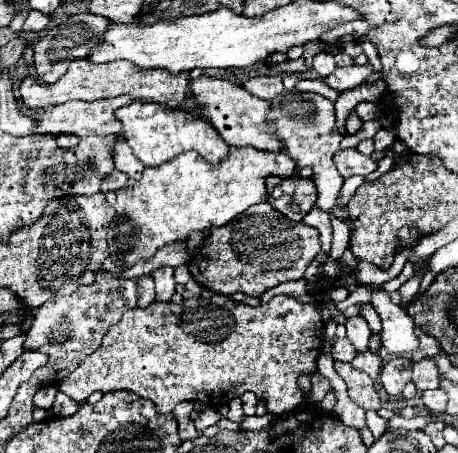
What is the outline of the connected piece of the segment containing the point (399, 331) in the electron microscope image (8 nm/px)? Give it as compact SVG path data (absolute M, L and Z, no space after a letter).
M374 292L372 306L380 314L380 320L384 326L382 346L386 346L390 354L418 350L420 340L414 334L414 320L404 308L392 304L392 300L386 292Z

